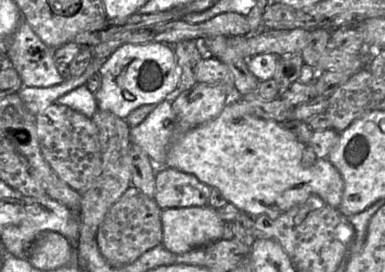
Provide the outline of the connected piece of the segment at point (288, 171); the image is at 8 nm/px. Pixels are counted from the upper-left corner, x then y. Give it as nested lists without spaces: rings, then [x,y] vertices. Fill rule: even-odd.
[[[241,97],[228,101],[215,119],[179,137],[175,137],[172,103],[164,100],[140,124],[130,128],[129,135],[131,143],[149,155],[155,173],[165,168],[174,168],[192,174],[210,188],[217,188],[228,203],[251,217],[267,215],[275,219],[296,205],[303,205],[312,195],[317,195],[335,208],[340,208],[342,202],[344,180],[335,166],[329,160],[320,158],[313,165],[304,166],[302,156],[306,144],[300,142],[282,124],[254,116],[249,103]]]

